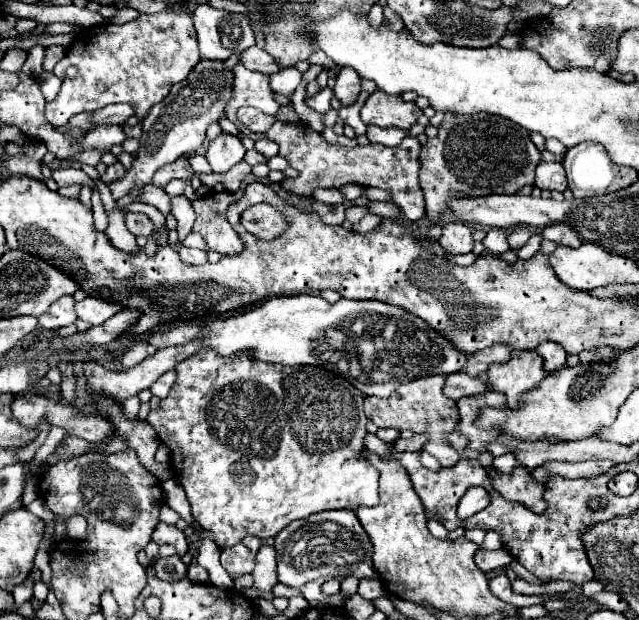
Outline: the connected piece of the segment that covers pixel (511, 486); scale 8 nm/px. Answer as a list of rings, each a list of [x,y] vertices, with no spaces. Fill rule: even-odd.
[[[517,465],[511,475],[497,473],[493,479],[493,489],[501,493],[507,501],[519,501],[525,507],[529,507],[535,513],[545,511],[545,501],[543,501],[543,485],[533,483],[529,479],[529,469],[523,465]]]

